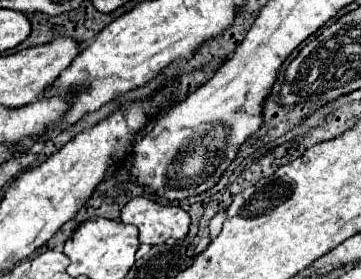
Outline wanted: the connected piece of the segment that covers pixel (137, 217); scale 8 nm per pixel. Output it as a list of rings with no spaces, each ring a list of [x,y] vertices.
[[[136,196],[122,208],[122,222],[134,224],[140,230],[140,242],[162,244],[168,238],[182,240],[188,234],[190,216],[180,206],[158,204],[148,196]]]

